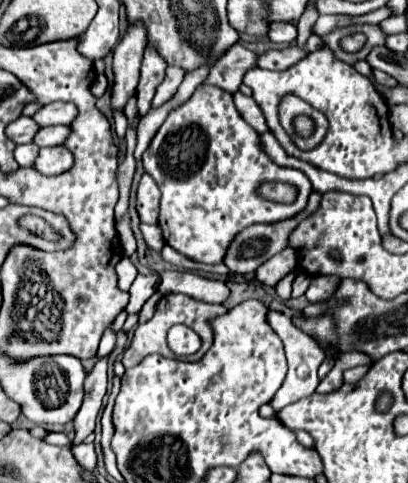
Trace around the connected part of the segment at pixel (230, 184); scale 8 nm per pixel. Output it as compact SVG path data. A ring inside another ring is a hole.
M199 85L185 103L169 111L165 123L159 127L151 145L143 153L143 167L161 189L159 227L163 229L165 241L171 247L179 249L179 253L199 263L221 263L231 239L241 229L253 223L275 223L293 217L307 205L307 197L313 189L305 173L297 169L279 167L271 161L271 157L261 145L261 135L235 109L233 95L223 93L223 89L215 89L215 85ZM267 181L293 185L297 189L295 201L273 203L259 195L259 187Z

